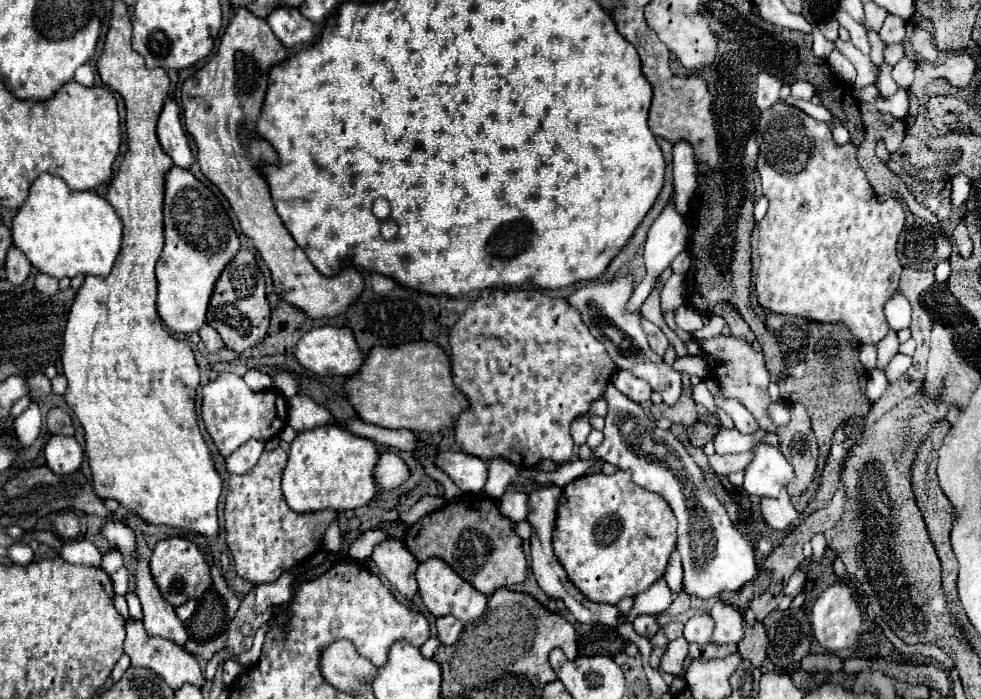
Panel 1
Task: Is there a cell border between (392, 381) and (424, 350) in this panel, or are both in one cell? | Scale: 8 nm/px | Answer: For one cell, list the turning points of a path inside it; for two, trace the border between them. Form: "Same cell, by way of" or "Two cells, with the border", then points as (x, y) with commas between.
Same cell, by way of (408, 366)

